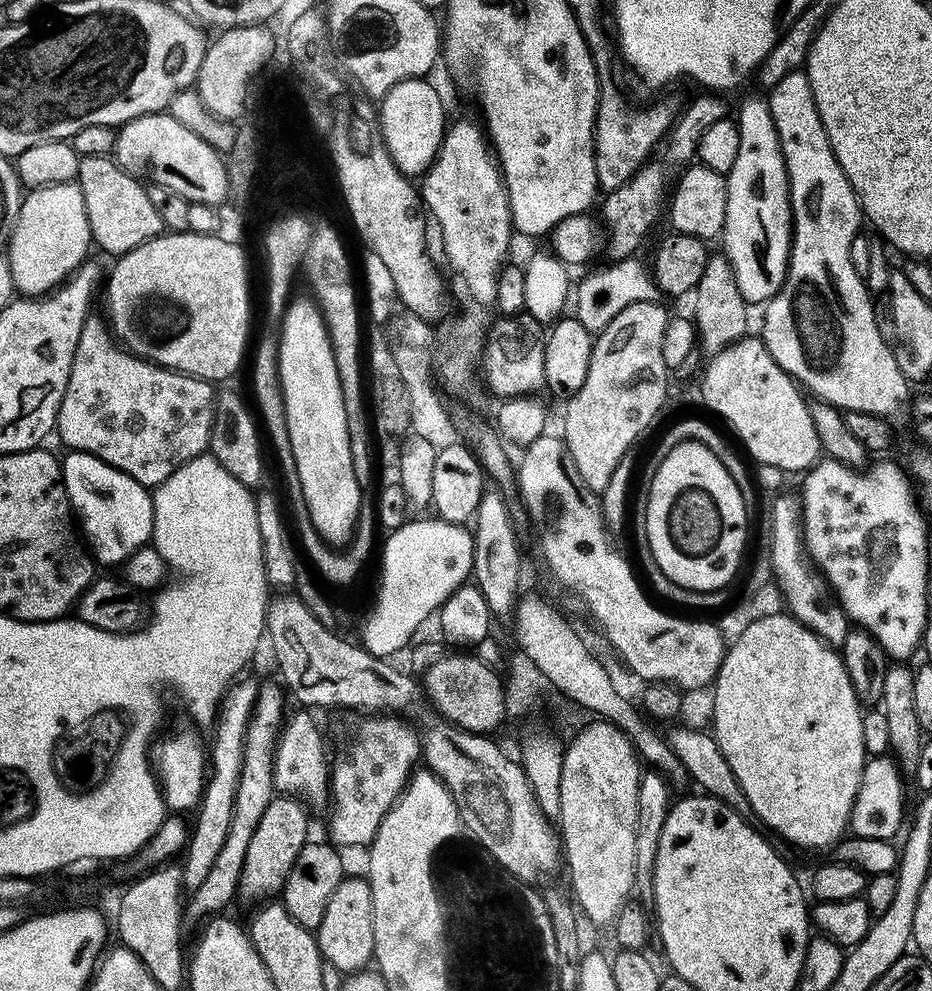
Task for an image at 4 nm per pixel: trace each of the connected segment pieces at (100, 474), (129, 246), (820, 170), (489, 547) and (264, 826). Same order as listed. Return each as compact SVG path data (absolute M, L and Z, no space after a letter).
M69 451L67 455L62 460L66 494L78 521L79 531L90 545L95 563L100 566L123 565L130 554L151 541L154 526L152 492L130 478L130 474L102 462L96 456L73 451Z
M111 155L81 156L76 180L82 190L95 247L109 252L112 258L123 256L165 231L162 218L158 218L158 210L154 210L150 198L146 198L144 184L121 168Z
M807 71L785 74L767 93L766 99L778 130L778 142L782 146L788 175L788 201L792 203L792 256L788 259L784 285L763 309L764 345L770 350L774 362L778 362L778 366L782 366L782 370L797 385L803 386L809 393L812 391L817 401L832 404L845 413L865 412L889 418L903 408L905 411L910 400L910 382L898 366L893 345L884 341L876 325L876 312L872 309L874 300L865 277L858 275L854 270L854 262L850 262L850 242L854 242L861 231L860 204L842 166L838 166L838 158L834 158L830 138L822 126L822 118L814 102L814 90L810 90Z
M485 491L484 497L480 500L480 505L474 517L474 525L471 529L473 538L473 564L471 570L471 579L476 588L486 598L486 606L490 610L493 621L500 622L513 615L516 611L518 593L520 588L520 542L516 538L516 530L512 526L512 516L508 513L508 504L505 497L499 491Z
M277 794L272 797L270 806L266 806L266 814L254 826L254 834L250 837L250 846L246 849L246 862L240 875L239 899L252 900L255 896L272 898L275 894L283 893L286 878L290 878L290 870L294 870L294 862L298 854L309 843L308 812L301 801Z

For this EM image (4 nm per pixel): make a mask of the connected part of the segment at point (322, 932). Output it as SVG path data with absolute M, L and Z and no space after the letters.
M349 875L330 894L326 914L314 932L320 955L335 966L341 974L351 974L367 969L374 960L374 918L372 917L372 891L367 879Z

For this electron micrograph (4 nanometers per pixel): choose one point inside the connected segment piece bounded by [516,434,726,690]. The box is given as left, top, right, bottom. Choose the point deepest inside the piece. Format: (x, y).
(567, 516)

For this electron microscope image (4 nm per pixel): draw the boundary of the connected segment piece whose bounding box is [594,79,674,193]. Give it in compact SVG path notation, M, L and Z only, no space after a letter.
M605 79L600 86L600 104L596 107L596 182L605 193L614 191L625 184L660 147L661 141L667 136L674 123L674 113L668 104L652 104L649 108L631 108L624 101L622 93L616 89L612 80Z

